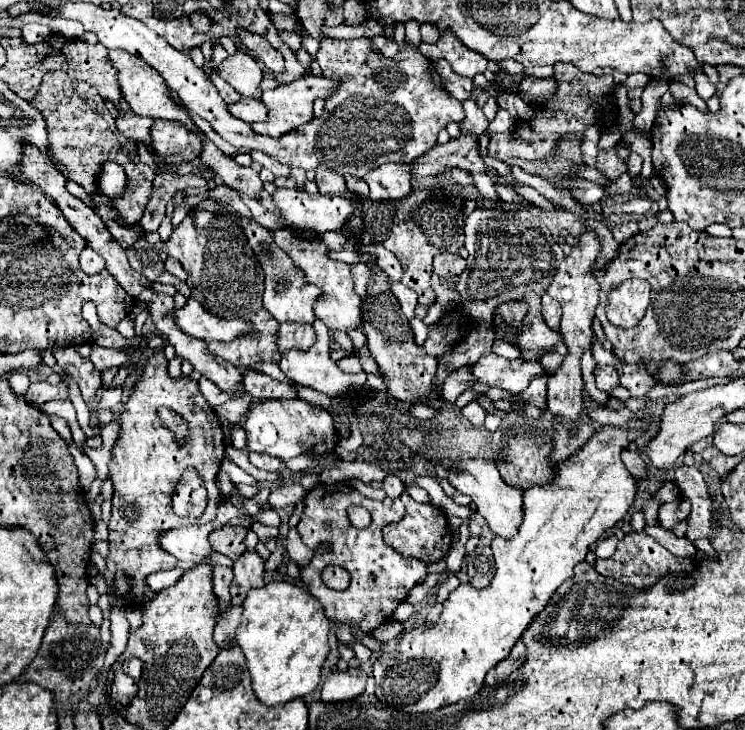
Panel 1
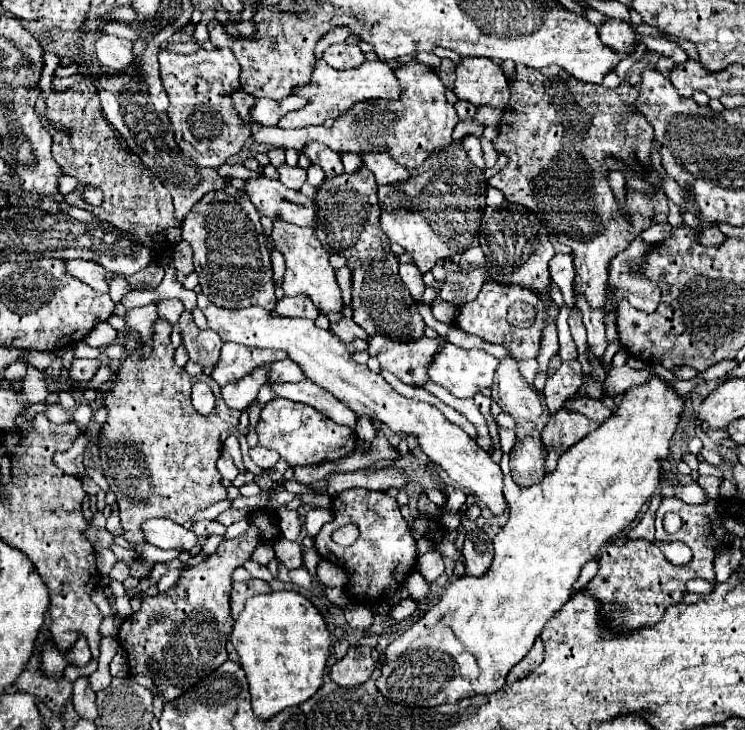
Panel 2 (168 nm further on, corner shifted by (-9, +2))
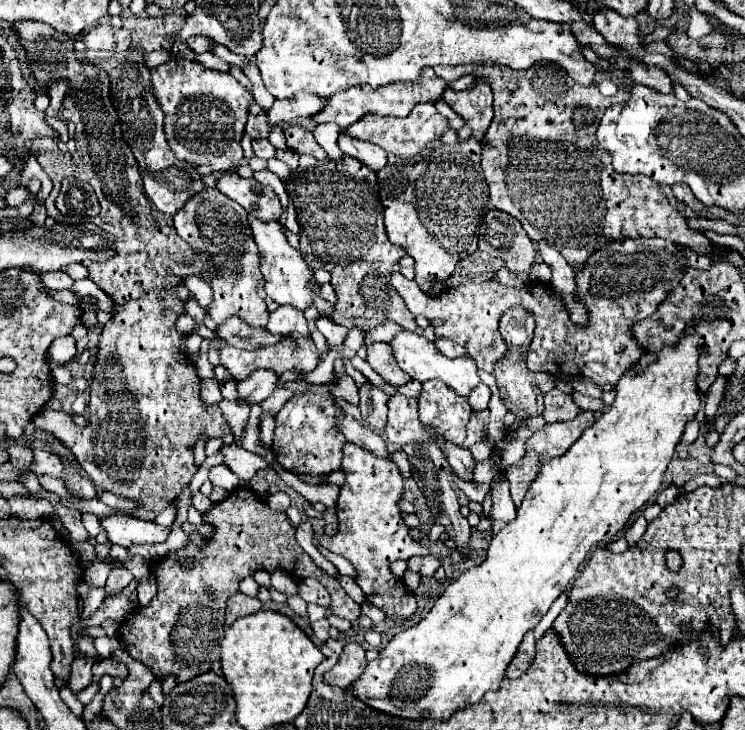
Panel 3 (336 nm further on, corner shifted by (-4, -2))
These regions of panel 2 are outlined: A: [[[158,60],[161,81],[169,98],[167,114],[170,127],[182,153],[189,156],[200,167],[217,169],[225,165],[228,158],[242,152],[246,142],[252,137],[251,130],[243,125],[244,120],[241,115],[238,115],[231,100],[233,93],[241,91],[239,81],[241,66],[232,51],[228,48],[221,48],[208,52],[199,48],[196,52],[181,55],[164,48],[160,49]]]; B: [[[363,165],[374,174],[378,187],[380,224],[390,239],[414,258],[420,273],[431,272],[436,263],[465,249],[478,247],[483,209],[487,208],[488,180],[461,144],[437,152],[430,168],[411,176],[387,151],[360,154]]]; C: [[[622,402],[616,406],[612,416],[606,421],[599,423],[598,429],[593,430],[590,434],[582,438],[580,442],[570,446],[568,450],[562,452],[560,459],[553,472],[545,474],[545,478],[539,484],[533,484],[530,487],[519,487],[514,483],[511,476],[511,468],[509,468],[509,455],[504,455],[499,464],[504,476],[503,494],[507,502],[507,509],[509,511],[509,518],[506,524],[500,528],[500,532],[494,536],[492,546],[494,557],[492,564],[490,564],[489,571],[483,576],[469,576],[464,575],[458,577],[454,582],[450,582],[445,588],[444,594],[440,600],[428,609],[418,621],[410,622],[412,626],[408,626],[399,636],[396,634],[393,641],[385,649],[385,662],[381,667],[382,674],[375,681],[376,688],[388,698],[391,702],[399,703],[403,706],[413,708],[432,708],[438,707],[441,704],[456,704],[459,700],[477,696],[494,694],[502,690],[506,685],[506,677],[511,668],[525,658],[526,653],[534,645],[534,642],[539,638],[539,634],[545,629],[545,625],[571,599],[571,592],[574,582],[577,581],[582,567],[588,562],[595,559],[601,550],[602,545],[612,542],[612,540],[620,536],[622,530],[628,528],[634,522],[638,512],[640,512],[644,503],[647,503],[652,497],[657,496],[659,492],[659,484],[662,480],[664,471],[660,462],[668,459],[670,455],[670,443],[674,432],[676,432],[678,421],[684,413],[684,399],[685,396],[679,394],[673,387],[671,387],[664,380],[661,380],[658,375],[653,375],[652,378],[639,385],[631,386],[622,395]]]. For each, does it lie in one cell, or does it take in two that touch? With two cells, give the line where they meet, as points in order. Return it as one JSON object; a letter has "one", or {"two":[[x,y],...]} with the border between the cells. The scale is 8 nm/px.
{"A":"one","B":{"two":[[410,175],[407,180],[401,180],[392,184],[382,184],[379,187]]},"C":"one"}

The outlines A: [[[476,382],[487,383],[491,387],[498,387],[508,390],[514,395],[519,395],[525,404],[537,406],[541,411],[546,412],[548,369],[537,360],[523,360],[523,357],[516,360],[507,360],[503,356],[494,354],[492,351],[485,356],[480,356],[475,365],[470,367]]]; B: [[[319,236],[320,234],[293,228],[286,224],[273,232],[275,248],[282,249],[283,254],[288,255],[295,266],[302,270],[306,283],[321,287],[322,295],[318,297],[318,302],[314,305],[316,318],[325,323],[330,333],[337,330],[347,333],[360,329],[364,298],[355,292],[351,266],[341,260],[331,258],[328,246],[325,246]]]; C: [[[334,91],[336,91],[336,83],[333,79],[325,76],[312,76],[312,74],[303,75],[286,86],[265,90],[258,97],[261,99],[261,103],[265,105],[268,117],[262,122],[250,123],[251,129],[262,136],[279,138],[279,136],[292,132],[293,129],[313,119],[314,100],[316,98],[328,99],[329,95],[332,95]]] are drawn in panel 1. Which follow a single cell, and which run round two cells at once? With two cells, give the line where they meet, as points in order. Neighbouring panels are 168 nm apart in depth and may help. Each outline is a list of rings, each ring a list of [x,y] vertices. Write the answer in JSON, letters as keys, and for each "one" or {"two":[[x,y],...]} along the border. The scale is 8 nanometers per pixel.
{"A":{"two":[[547,377],[544,374],[535,377],[517,394]]},"B":"one","C":"one"}

